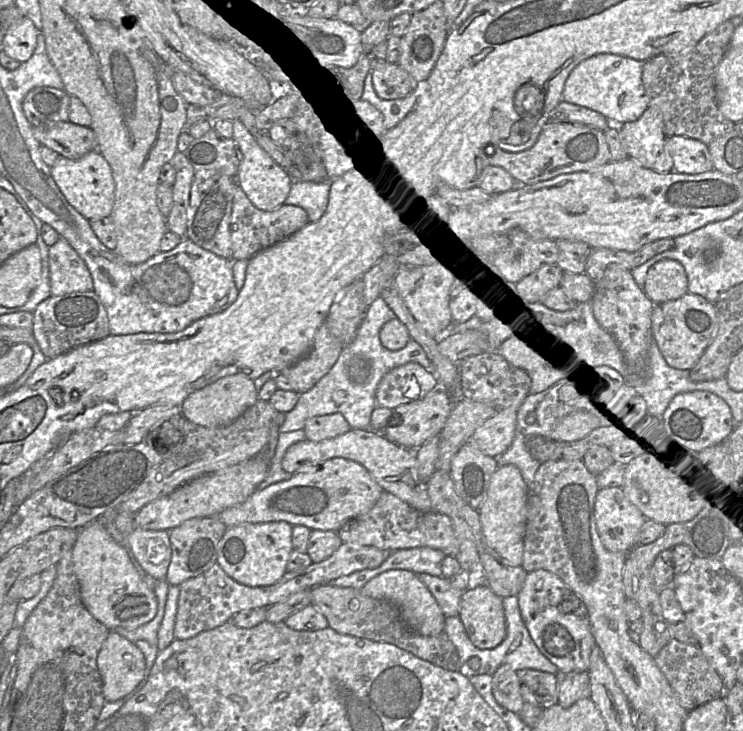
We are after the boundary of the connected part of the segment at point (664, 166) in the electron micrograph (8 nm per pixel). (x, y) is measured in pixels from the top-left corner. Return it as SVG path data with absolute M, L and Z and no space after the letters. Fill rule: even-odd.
M649 105L638 120L621 124L618 131L628 158L658 173L673 170L665 148L663 116L657 107Z

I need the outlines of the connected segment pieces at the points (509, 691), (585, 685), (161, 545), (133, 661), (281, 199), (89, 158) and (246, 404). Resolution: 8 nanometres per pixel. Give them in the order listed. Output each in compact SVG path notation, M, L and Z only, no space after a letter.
M501 665L492 675L492 693L499 705L519 714L524 700L520 693L516 671L509 665Z
M571 671L556 673L558 685L558 704L564 708L571 706L577 700L590 697L590 682L588 671Z
M135 528L128 537L131 551L142 569L156 578L165 580L171 562L169 531Z
M110 631L104 641L97 665L106 702L129 697L144 680L144 654L134 643L114 631Z
M233 120L233 140L240 155L236 175L237 184L243 189L250 202L259 210L273 211L284 204L292 184L288 172L279 166L257 143L254 135L239 120Z
M96 149L79 159L60 156L51 167L51 175L69 204L88 220L109 217L115 200L115 182L109 163Z
M234 374L191 393L182 403L181 411L187 420L197 425L216 428L231 424L257 401L254 381L244 374Z

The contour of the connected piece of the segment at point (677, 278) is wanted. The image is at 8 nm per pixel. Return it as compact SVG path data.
M661 260L652 265L642 287L654 305L676 300L688 292L686 272L676 260Z

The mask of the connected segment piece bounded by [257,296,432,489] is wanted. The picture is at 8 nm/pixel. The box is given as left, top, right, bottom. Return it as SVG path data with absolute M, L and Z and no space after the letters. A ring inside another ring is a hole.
M381 296L367 308L354 341L342 349L332 368L310 390L300 394L295 407L285 413L284 421L279 427L280 434L269 473L257 489L264 489L291 478L292 474L284 471L281 462L290 446L307 439L303 428L309 418L340 413L352 429L372 430L370 420L373 410L377 407L376 389L383 376L390 370L410 362L432 370L432 363L426 352L415 340L410 339L403 349L397 351L388 350L381 344L380 330L385 323L394 318L395 313Z

